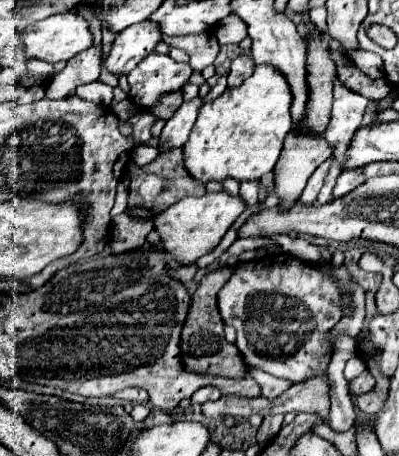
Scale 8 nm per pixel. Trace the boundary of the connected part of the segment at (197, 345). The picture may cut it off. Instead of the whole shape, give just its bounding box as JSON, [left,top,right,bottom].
[180,268,248,378]

